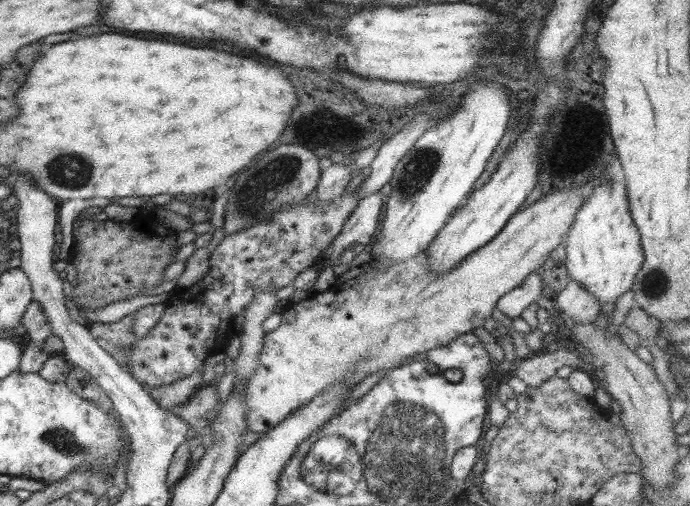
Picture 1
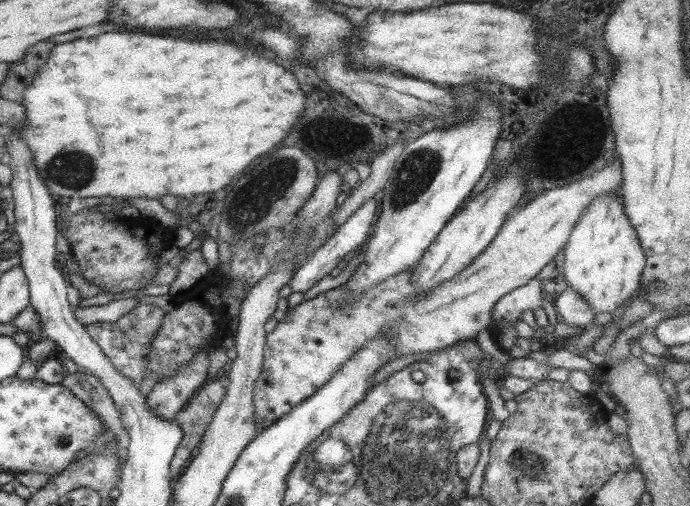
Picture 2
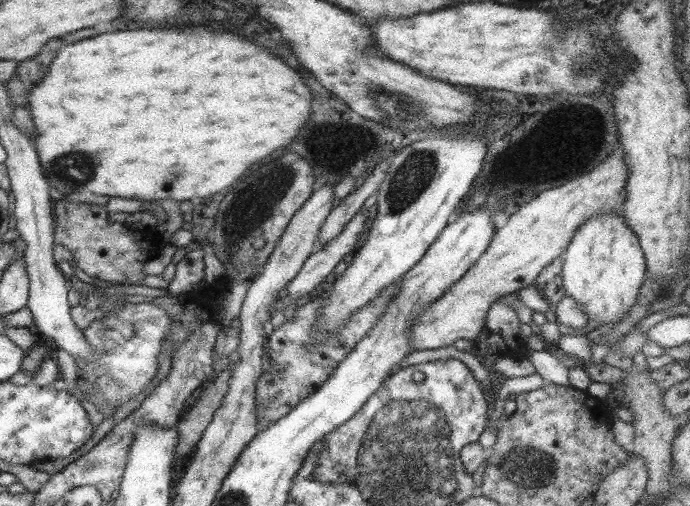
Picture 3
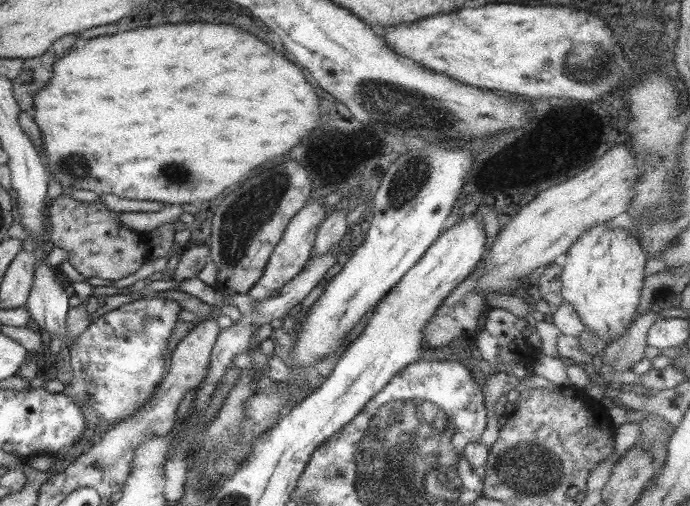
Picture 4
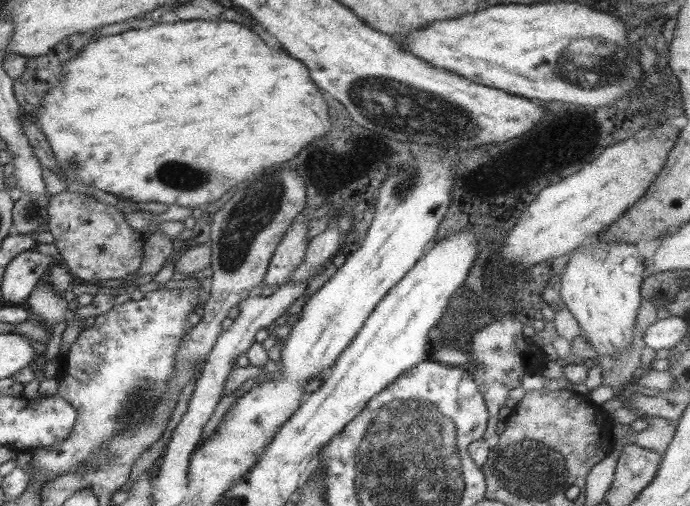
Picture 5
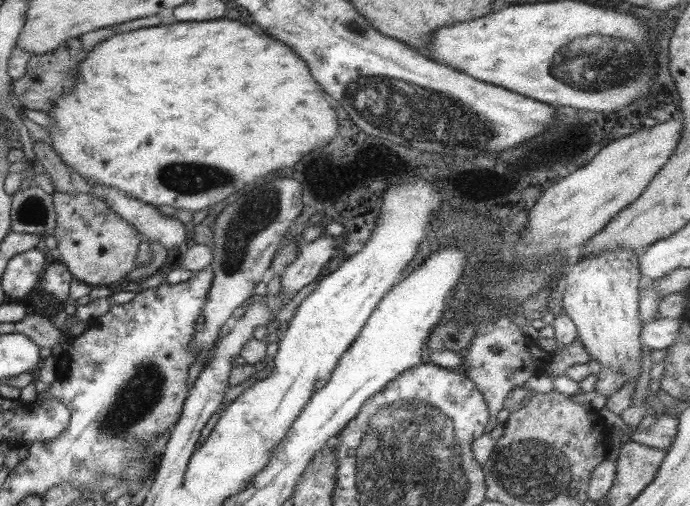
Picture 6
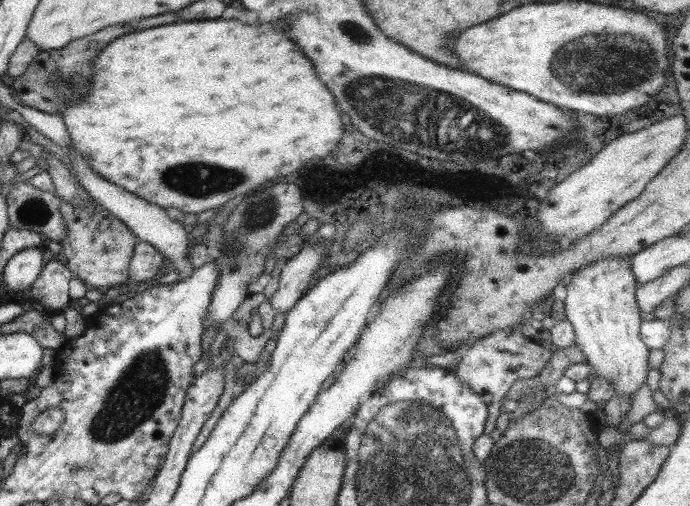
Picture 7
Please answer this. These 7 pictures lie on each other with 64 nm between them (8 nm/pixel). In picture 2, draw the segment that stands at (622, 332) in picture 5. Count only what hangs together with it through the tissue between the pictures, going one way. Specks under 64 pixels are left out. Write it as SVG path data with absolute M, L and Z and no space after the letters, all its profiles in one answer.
M619 191L609 196L598 196L584 209L576 221L564 249L564 279L590 305L594 314L608 312L611 316L628 298L637 294L640 277L645 269L646 256L636 229L624 214Z

